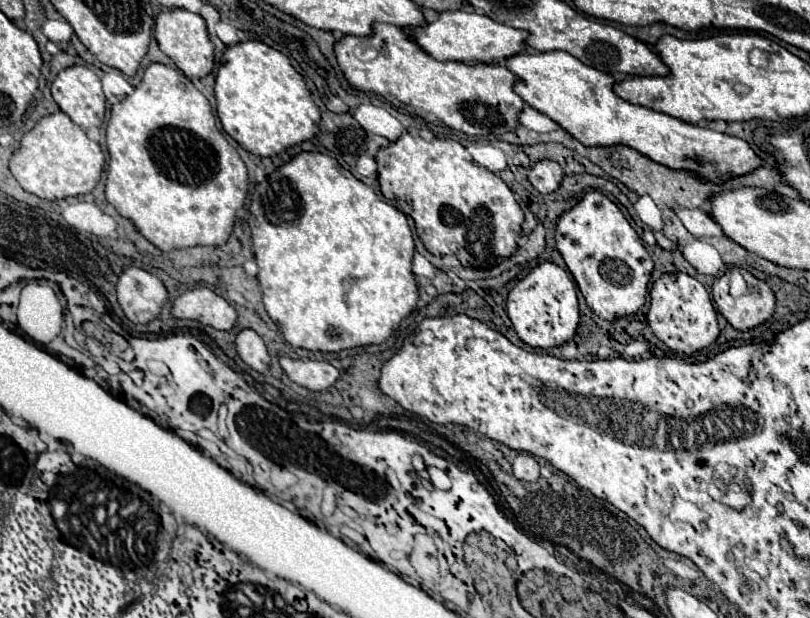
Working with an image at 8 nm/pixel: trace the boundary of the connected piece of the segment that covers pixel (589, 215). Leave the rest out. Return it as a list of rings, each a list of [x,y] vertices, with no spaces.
[[[587,192],[579,204],[559,218],[555,240],[587,306],[599,318],[613,322],[635,314],[645,304],[653,260],[623,212],[607,196]]]

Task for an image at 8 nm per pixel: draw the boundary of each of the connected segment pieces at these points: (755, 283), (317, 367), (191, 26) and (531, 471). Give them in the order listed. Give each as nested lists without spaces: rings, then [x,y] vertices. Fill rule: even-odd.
[[[745,270],[747,280],[747,294],[733,298],[729,294],[729,274],[721,276],[713,284],[713,300],[717,310],[725,316],[725,320],[737,330],[751,330],[759,324],[767,322],[775,312],[775,296],[771,288],[757,280],[753,274]]]
[[[281,358],[281,368],[287,372],[287,376],[295,384],[309,388],[313,392],[327,390],[339,378],[339,370],[335,366],[331,366],[329,362]]]
[[[175,8],[169,12],[159,14],[157,22],[155,22],[155,38],[159,48],[177,64],[177,68],[189,78],[205,78],[215,64],[215,56],[213,56],[213,42],[209,38],[205,20],[199,14],[187,12],[183,8]]]
[[[521,452],[515,456],[513,460],[513,474],[519,478],[519,480],[527,480],[527,482],[533,482],[539,478],[539,464],[537,460],[527,454],[527,452]]]

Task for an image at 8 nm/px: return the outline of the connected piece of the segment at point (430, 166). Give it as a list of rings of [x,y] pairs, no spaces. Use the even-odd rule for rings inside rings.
[[[405,132],[399,140],[379,150],[377,166],[383,196],[389,204],[415,220],[415,230],[431,254],[453,254],[461,266],[489,270],[517,252],[517,238],[521,236],[523,224],[521,206],[513,198],[509,186],[497,174],[475,164],[471,154],[459,142],[439,138],[427,142],[421,136],[411,136]]]

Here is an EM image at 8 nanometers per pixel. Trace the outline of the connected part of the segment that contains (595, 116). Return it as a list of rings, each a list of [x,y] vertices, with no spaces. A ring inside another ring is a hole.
[[[519,52],[505,60],[505,68],[515,74],[513,92],[519,94],[525,104],[549,116],[585,146],[625,144],[663,166],[673,170],[695,170],[701,178],[717,184],[747,174],[761,164],[759,156],[741,138],[687,124],[663,112],[621,100],[613,92],[615,80],[611,76],[585,66],[569,52]]]

